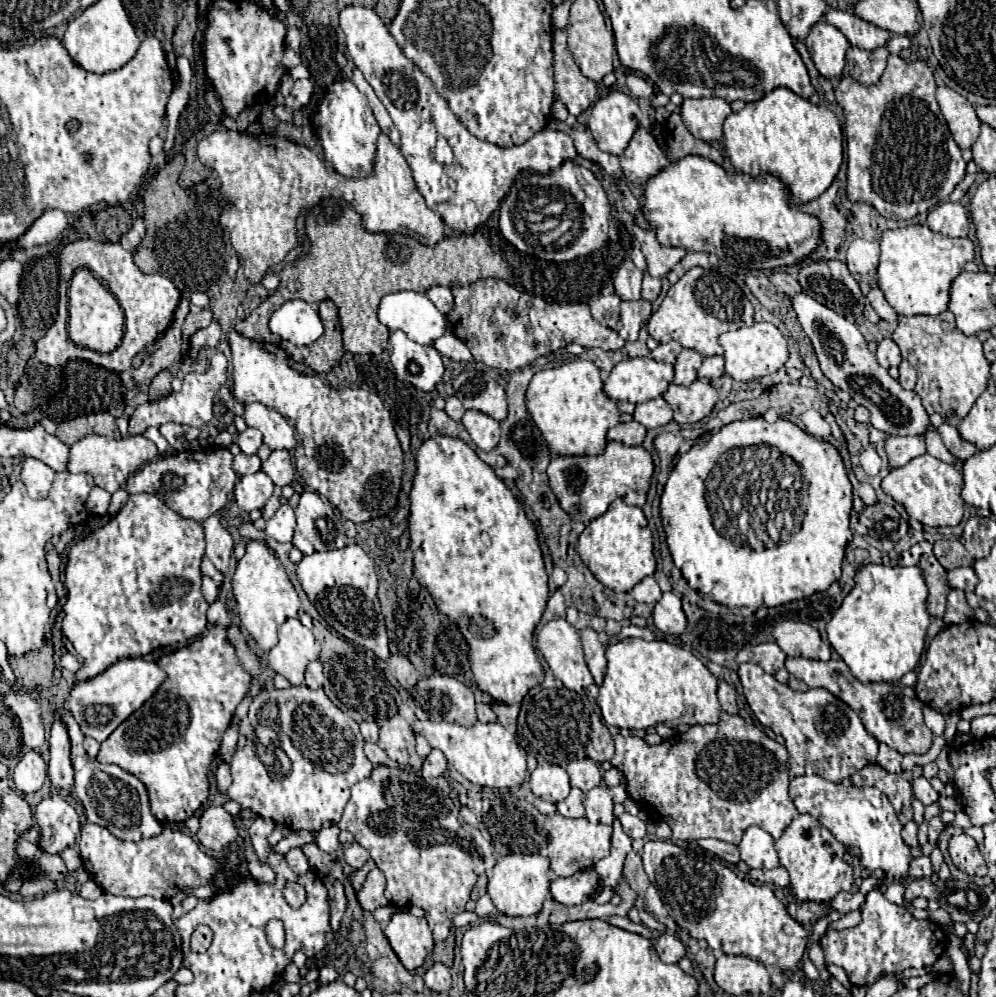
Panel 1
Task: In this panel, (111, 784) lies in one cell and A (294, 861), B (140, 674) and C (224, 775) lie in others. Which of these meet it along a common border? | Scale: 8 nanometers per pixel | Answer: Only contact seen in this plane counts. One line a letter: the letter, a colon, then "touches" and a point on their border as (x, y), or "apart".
A: apart
B: touches (75, 720)
C: apart

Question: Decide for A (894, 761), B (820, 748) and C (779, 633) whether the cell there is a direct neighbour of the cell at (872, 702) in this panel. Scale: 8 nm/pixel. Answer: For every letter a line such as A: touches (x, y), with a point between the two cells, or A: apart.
A: touches (891, 747)
B: touches (851, 709)
C: touches (810, 658)

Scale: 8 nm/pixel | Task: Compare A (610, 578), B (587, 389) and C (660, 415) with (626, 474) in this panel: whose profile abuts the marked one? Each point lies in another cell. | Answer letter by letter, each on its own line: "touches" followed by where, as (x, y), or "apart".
A: touches (609, 506)
B: touches (581, 455)
C: apart

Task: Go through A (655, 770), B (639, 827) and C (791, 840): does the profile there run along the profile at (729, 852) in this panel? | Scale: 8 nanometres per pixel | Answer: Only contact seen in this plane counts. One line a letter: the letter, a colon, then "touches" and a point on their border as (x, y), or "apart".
A: touches (717, 839)
B: apart
C: apart

